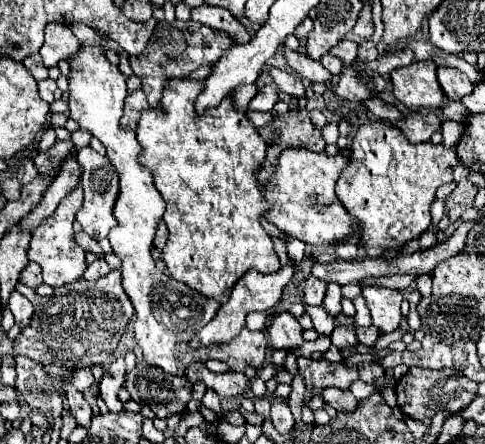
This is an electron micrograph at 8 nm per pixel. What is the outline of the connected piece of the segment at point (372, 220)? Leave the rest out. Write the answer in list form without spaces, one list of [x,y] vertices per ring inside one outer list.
[[[370,122],[358,128],[350,146],[350,160],[336,182],[336,196],[360,224],[358,240],[366,248],[368,258],[398,258],[400,250],[414,238],[418,238],[430,226],[430,204],[436,198],[436,188],[452,182],[452,172],[458,164],[458,154],[454,148],[444,148],[442,144],[420,142],[410,144],[408,138],[388,122]]]

